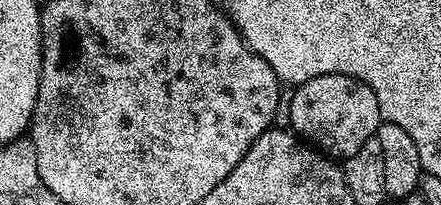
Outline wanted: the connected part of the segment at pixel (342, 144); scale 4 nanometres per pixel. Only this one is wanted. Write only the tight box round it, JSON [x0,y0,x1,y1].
[289,74,382,160]

